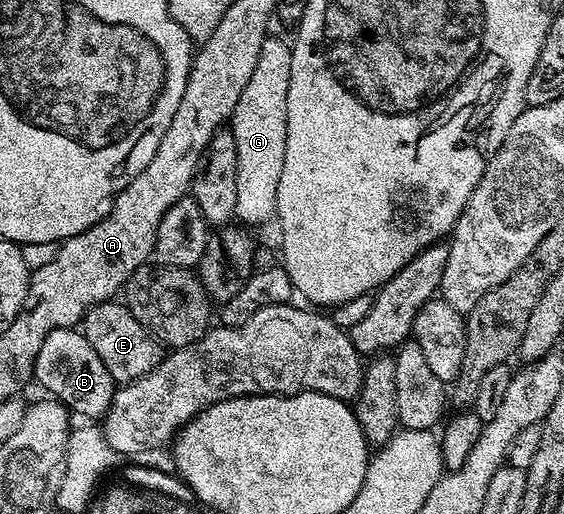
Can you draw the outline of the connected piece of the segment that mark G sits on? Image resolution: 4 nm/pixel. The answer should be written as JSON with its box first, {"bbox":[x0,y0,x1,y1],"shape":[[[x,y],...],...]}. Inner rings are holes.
{"bbox":[228,39,292,226],"shape":[[[266,39],[264,46],[260,46],[260,59],[256,62],[256,70],[252,70],[252,79],[244,86],[244,94],[240,94],[240,102],[236,102],[236,110],[228,121],[236,144],[234,215],[246,226],[273,221],[278,210],[276,186],[280,186],[280,170],[284,170],[288,82],[292,74],[290,50],[287,41],[285,44],[282,40]]]}

